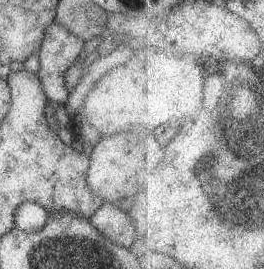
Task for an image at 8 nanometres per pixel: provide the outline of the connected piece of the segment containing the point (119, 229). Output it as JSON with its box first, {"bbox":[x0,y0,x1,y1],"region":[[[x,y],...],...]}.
{"bbox":[89,203,137,249],"region":[[[103,203],[89,217],[89,224],[113,244],[127,249],[137,248],[134,227],[126,215],[124,204]]]}

